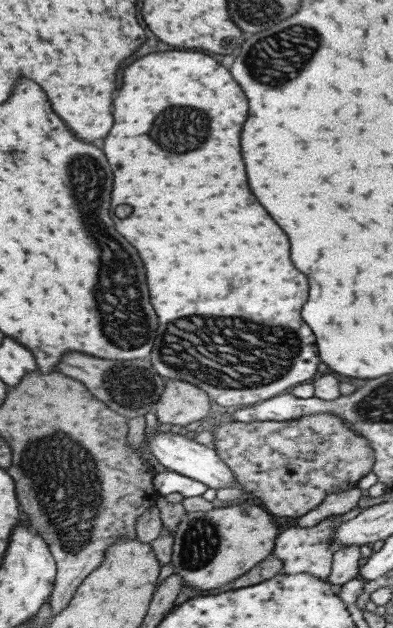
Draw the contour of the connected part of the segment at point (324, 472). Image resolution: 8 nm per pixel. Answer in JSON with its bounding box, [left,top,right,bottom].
[213,412,375,518]

